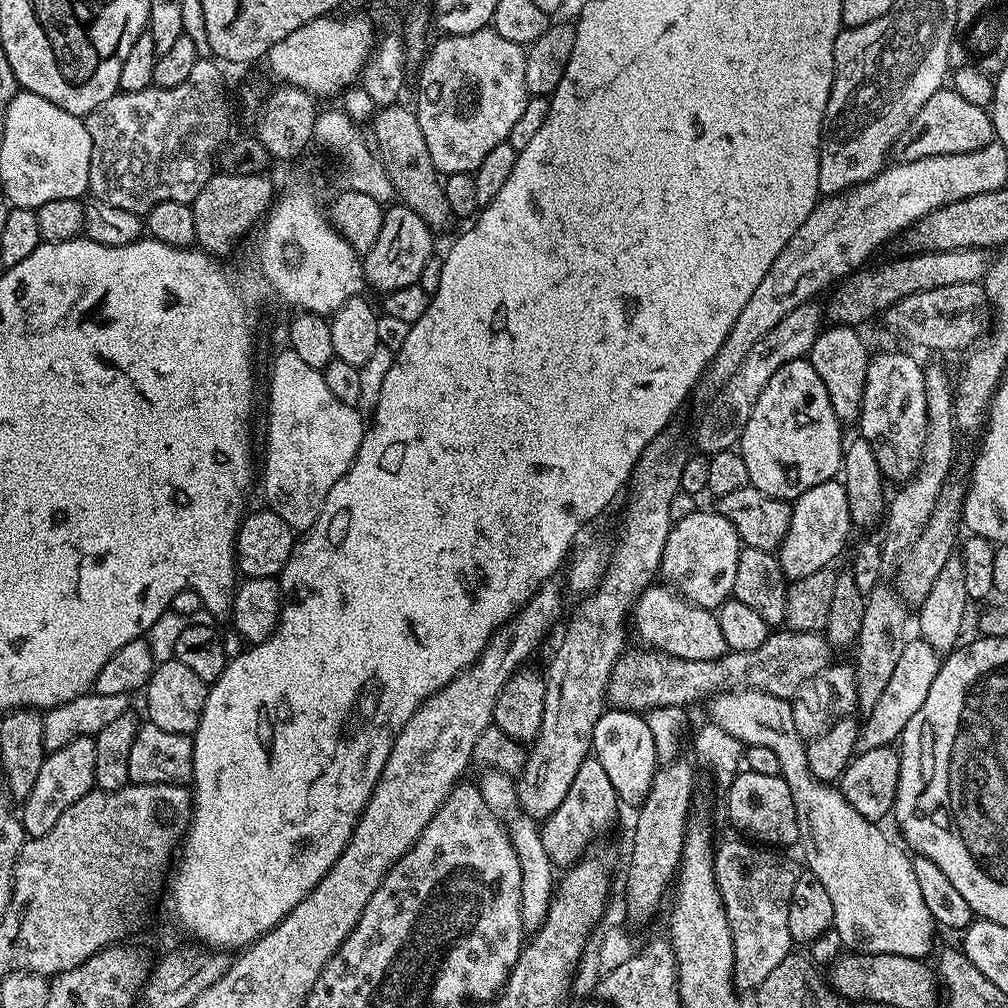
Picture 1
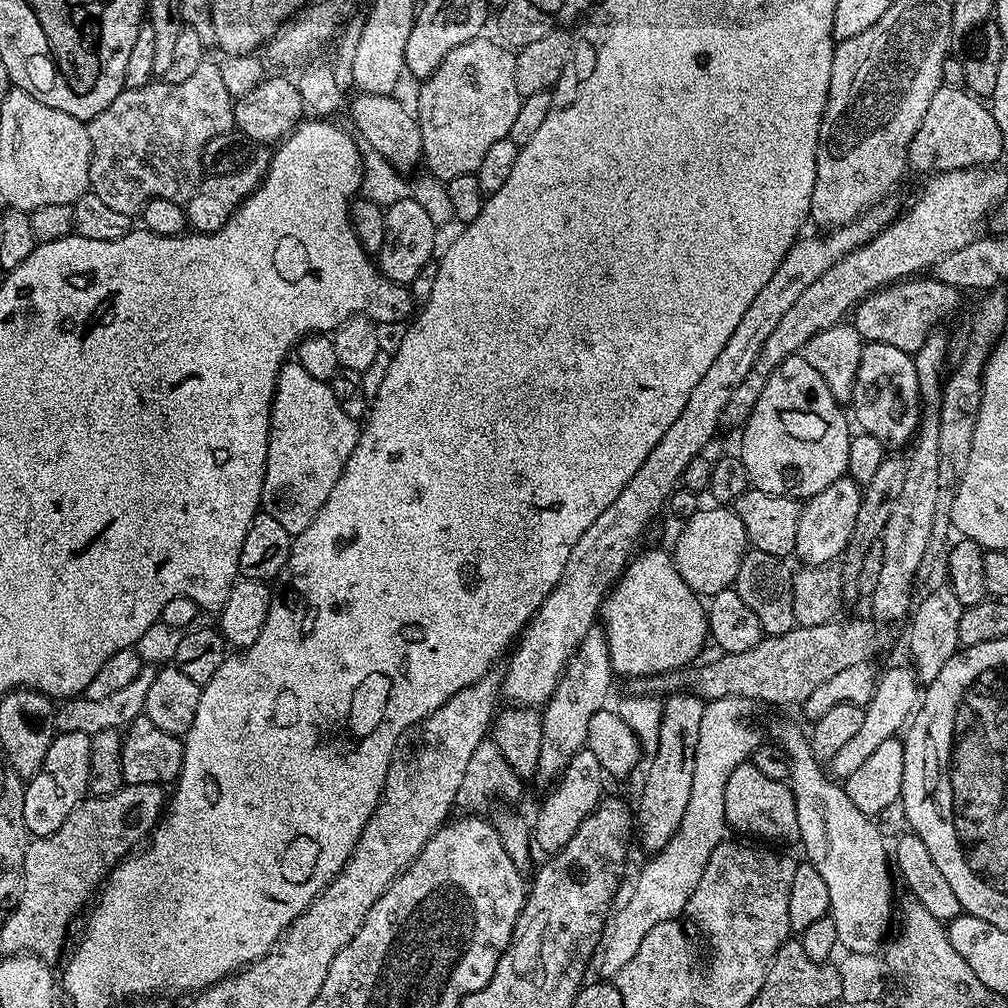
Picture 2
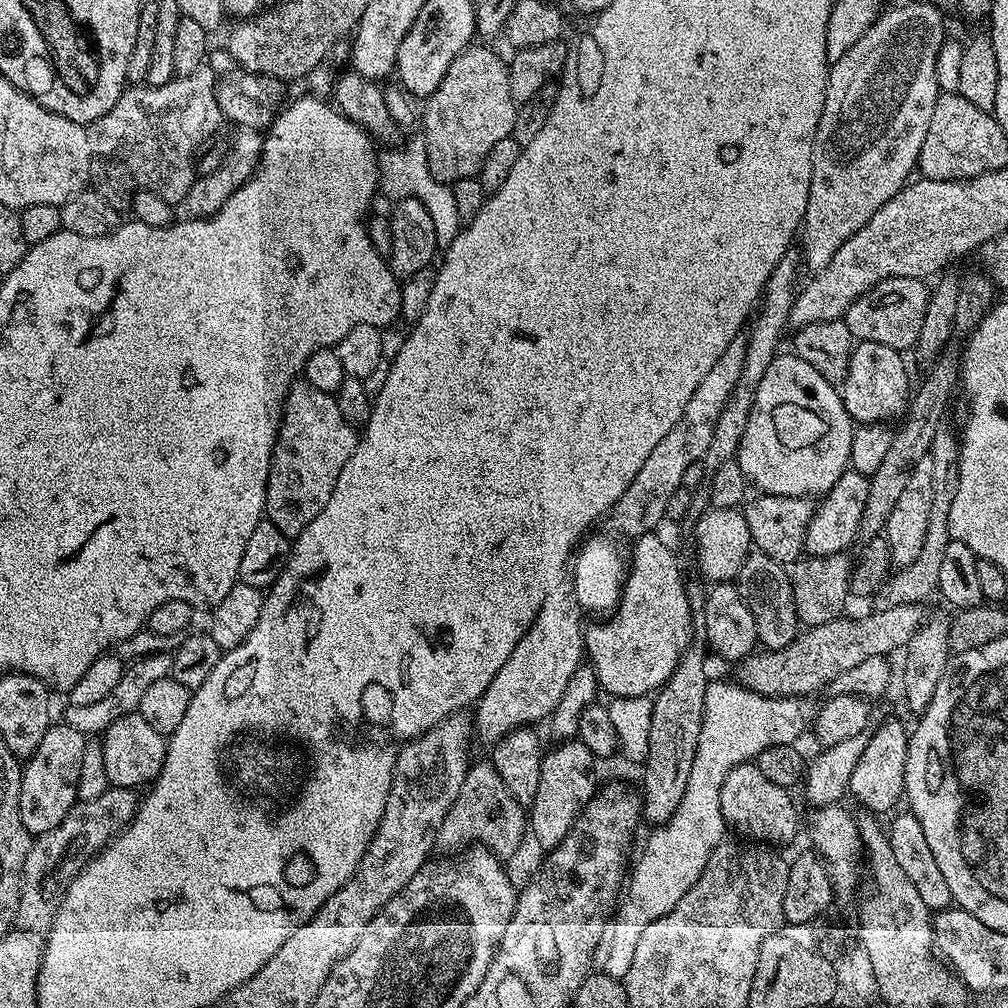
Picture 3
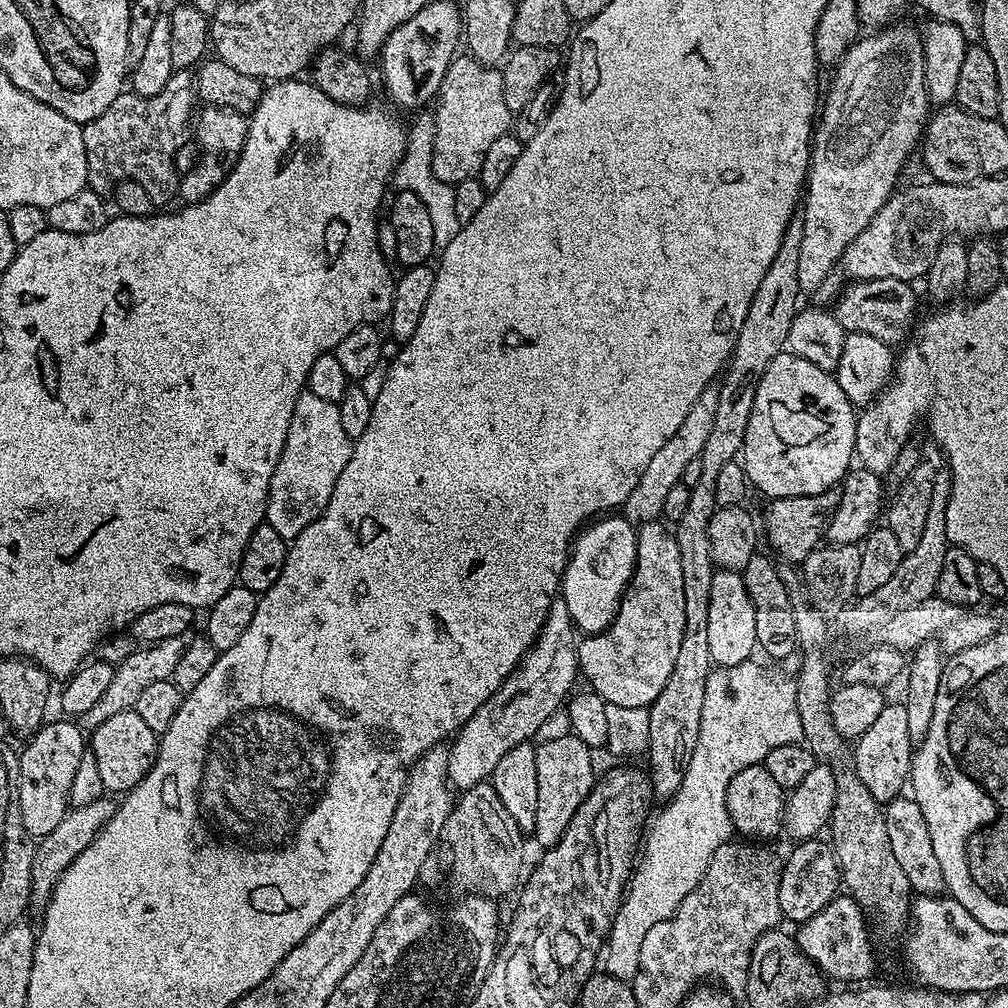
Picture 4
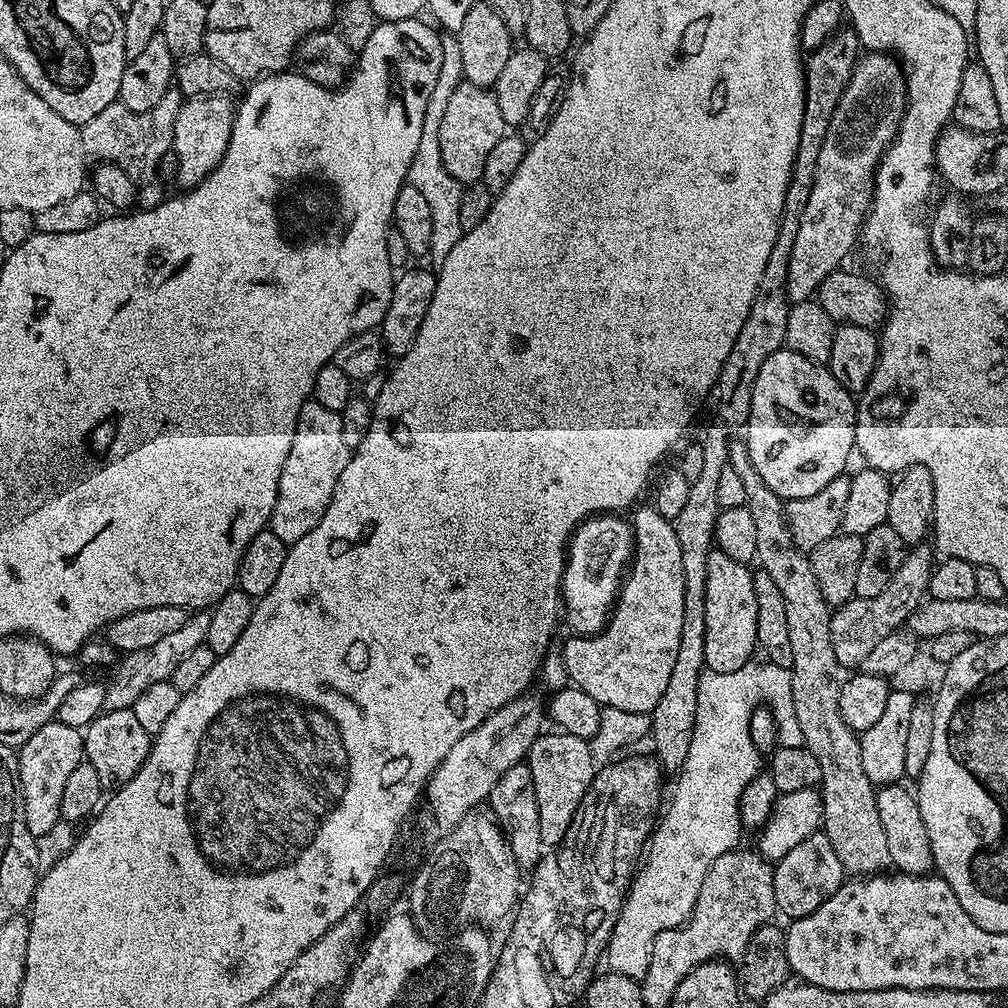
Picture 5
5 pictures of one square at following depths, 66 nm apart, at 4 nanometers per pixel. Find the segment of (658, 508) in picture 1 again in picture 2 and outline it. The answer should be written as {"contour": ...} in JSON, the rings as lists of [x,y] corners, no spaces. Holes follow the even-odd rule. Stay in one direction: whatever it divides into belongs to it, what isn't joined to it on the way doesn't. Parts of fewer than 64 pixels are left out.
{"contour":[[[603,631],[588,632],[564,667],[554,694],[543,705],[542,746],[538,755],[535,783],[551,785],[559,781],[570,758],[574,758],[574,754],[586,747],[590,722],[598,709],[605,707],[604,699],[612,688],[612,680],[614,681],[614,673],[608,654],[608,641],[605,640]]]}

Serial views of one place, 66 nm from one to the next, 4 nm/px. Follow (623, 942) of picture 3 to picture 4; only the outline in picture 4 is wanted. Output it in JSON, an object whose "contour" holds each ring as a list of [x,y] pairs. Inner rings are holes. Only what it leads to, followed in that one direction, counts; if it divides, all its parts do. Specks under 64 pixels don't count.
{"contour":[[[751,659],[729,668],[713,667],[708,673],[702,726],[698,726],[698,742],[694,754],[690,754],[686,778],[682,778],[682,786],[663,805],[664,812],[657,811],[647,825],[642,855],[630,877],[630,887],[600,947],[599,971],[629,982],[636,977],[642,938],[656,923],[673,916],[682,898],[702,882],[714,850],[733,839],[733,824],[727,812],[727,787],[731,779],[739,771],[764,761],[775,744],[791,744],[797,739],[797,729],[788,728],[788,724],[798,721],[795,679],[756,663]]]}

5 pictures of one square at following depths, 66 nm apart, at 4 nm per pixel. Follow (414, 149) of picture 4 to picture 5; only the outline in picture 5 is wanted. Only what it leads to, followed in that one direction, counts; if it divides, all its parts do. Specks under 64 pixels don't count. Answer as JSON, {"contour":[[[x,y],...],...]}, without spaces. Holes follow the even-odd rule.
{"contour":[[[448,34],[443,37],[444,53],[442,54],[442,70],[438,70],[438,82],[434,86],[434,94],[430,94],[430,102],[426,102],[426,114],[422,126],[422,142],[418,142],[418,150],[412,159],[412,165],[408,171],[407,183],[414,186],[426,197],[430,205],[430,218],[434,218],[434,234],[432,245],[428,251],[431,263],[438,266],[458,246],[458,242],[464,236],[460,207],[462,207],[462,194],[464,188],[449,174],[442,162],[442,142],[440,131],[442,130],[442,114],[446,114],[446,106],[450,103],[450,94],[464,80],[462,70],[462,50],[459,39],[455,35]]]}

